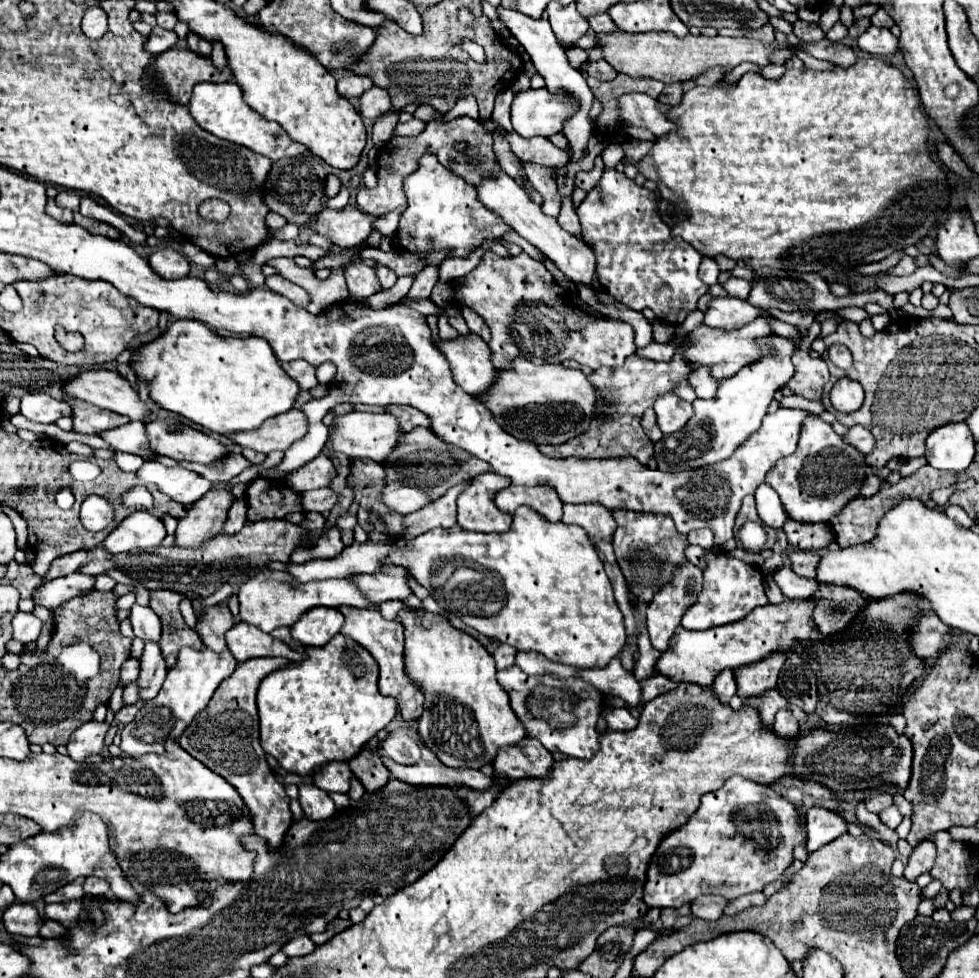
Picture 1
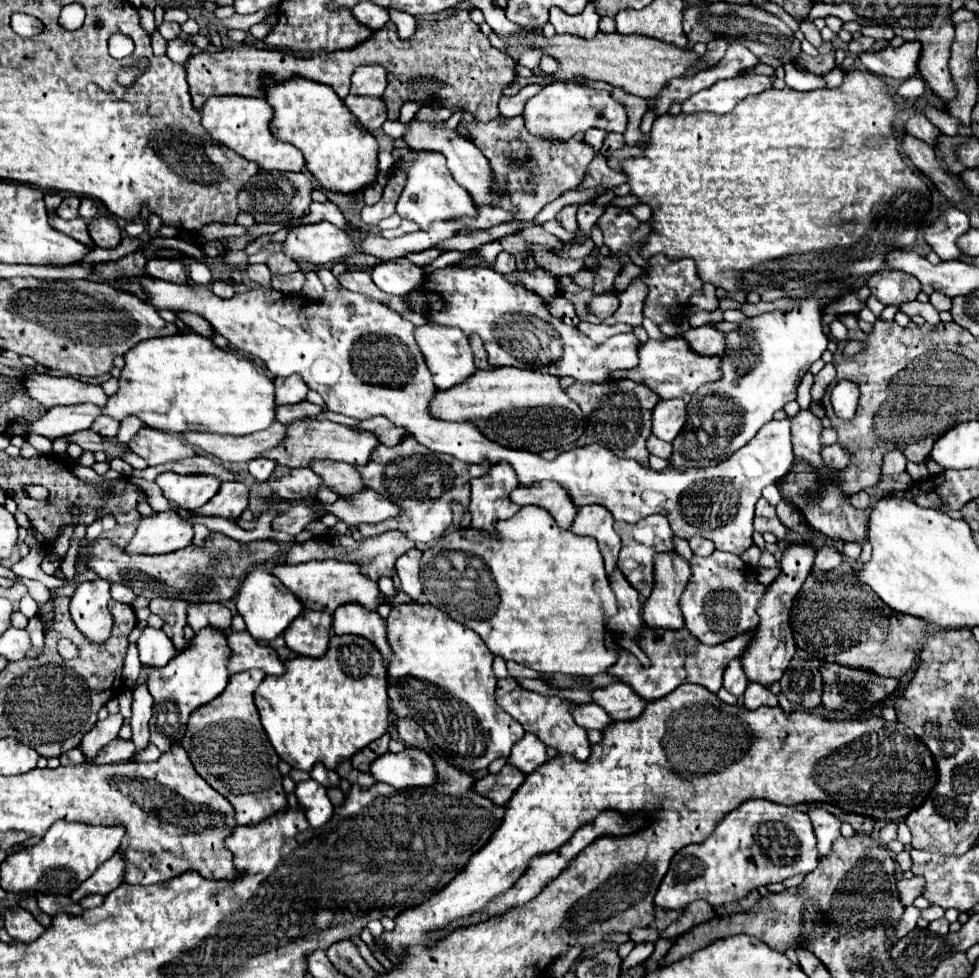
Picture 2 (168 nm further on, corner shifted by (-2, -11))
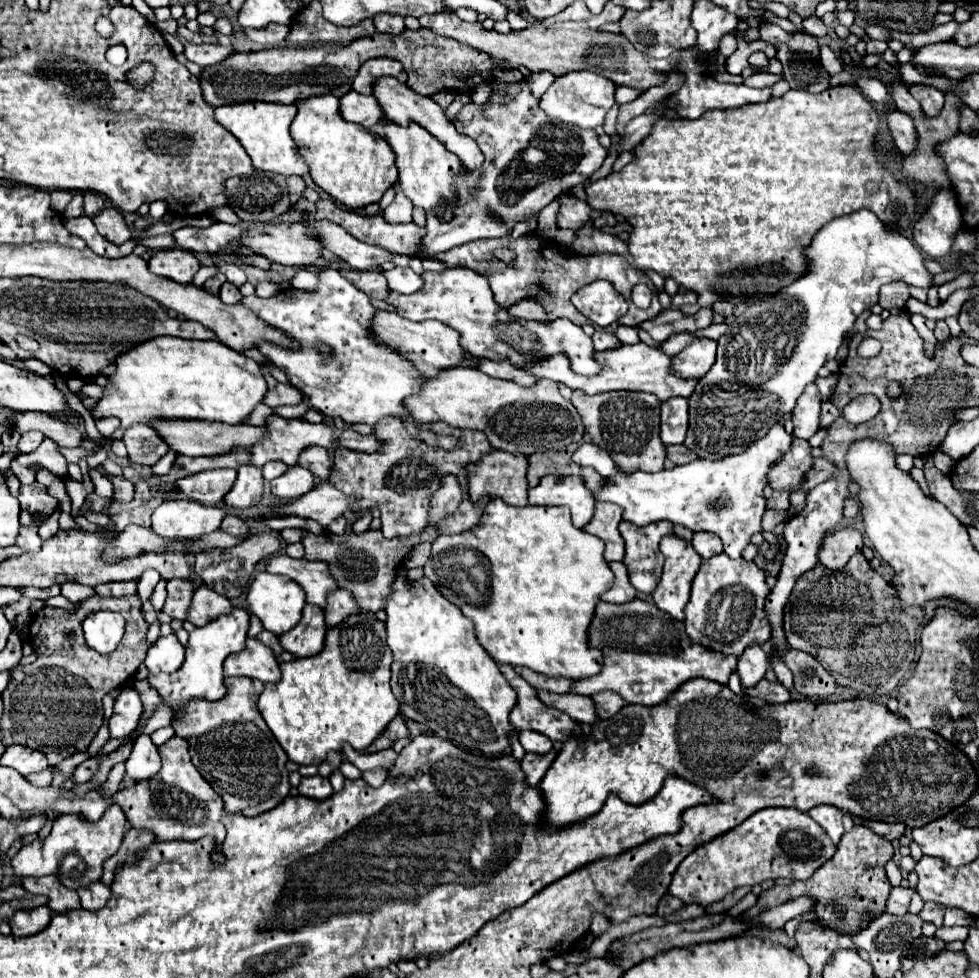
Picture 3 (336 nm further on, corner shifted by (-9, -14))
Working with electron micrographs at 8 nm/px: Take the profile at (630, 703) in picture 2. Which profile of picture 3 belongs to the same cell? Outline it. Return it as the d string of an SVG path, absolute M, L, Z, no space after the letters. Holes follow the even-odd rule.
M605 690L605 692L599 692L595 696L591 696L599 708L599 718L611 718L615 716L627 702L617 694L617 692L611 692L611 690Z

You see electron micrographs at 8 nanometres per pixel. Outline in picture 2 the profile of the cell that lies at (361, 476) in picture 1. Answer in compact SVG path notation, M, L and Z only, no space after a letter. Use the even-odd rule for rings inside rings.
M316 461L316 465L310 465L314 473L320 473L320 479L328 489L334 493L358 493L364 489L364 483L360 481L358 471L348 463L338 461Z

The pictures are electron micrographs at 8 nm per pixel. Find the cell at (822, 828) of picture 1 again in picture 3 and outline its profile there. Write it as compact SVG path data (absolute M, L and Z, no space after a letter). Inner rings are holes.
M815 806L809 810L809 814L829 834L831 842L839 844L839 840L843 836L843 822L841 822L843 812L835 806Z

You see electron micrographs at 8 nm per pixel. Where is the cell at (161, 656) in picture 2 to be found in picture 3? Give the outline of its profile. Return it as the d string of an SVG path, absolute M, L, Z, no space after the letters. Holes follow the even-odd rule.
M175 634L159 636L159 640L147 650L145 666L151 674L175 672L185 660L185 648L179 644Z

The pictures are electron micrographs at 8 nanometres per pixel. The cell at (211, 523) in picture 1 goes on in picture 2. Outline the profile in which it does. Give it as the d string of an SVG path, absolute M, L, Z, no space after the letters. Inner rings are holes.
M226 481L220 485L220 491L200 509L198 515L214 515L224 519L238 519L248 507L248 485L238 481Z

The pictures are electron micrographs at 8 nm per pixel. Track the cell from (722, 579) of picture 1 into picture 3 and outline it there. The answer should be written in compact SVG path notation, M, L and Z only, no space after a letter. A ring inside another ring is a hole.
M717 554L709 560L701 560L701 568L693 580L691 600L685 606L685 630L695 644L703 644L717 652L741 656L743 650L757 642L765 644L771 636L767 618L763 616L763 600L769 588L765 584L765 572L755 562L745 558L731 560L727 554Z

